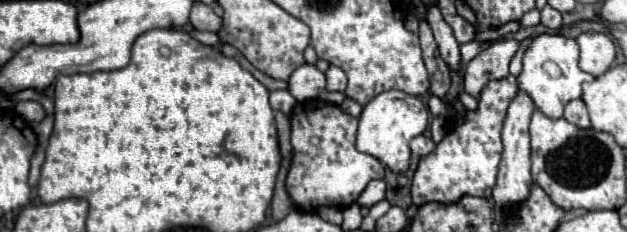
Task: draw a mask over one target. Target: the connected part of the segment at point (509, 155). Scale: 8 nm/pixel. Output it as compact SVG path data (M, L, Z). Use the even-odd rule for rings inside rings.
M519 91L515 99L511 101L505 121L503 121L503 155L501 155L501 165L499 165L499 175L497 175L497 185L493 189L493 201L497 209L513 209L521 201L529 197L529 185L531 185L531 161L529 161L529 119L535 111L533 99L525 93Z

